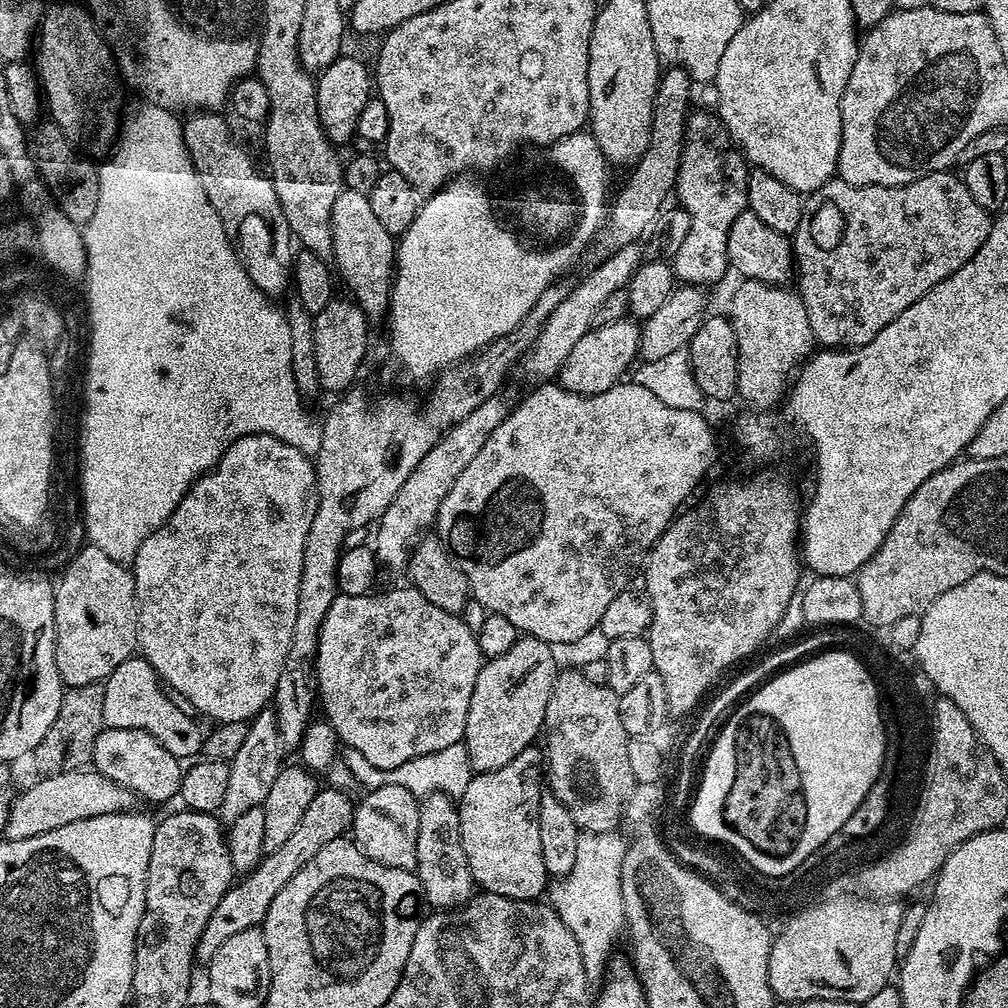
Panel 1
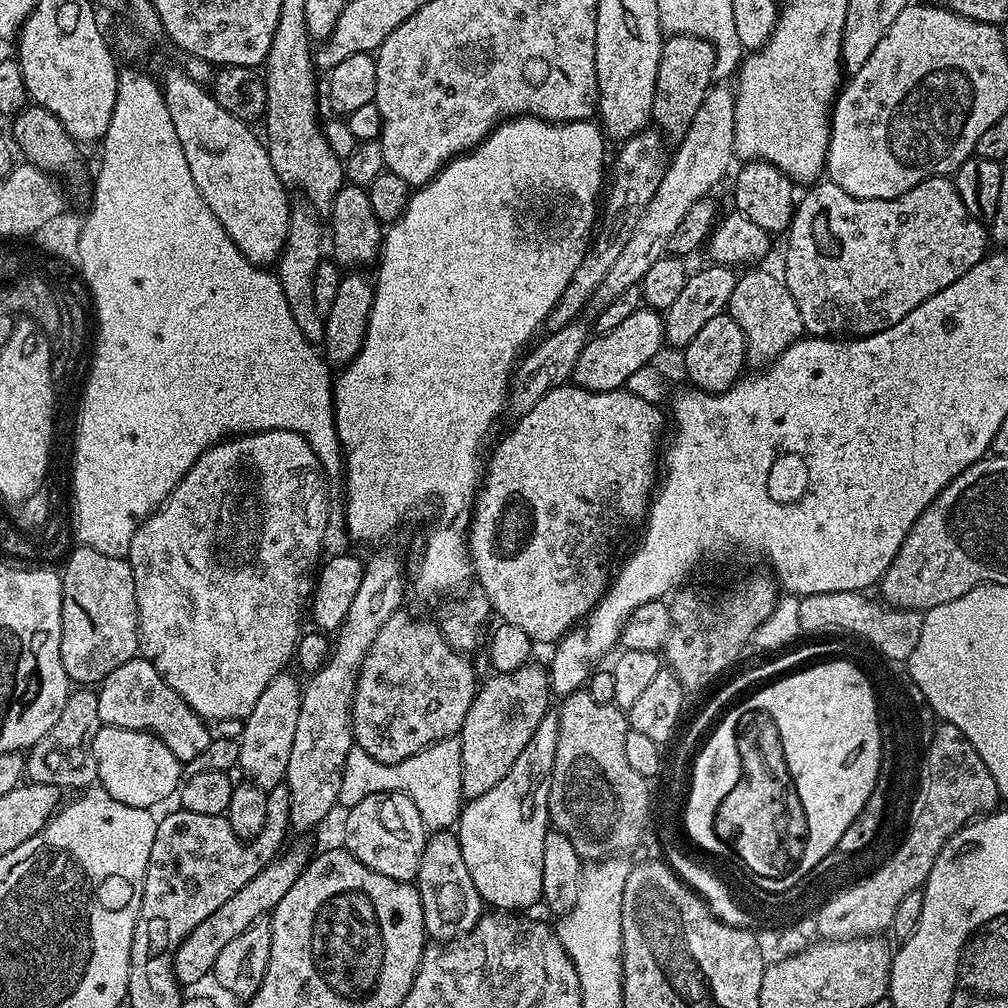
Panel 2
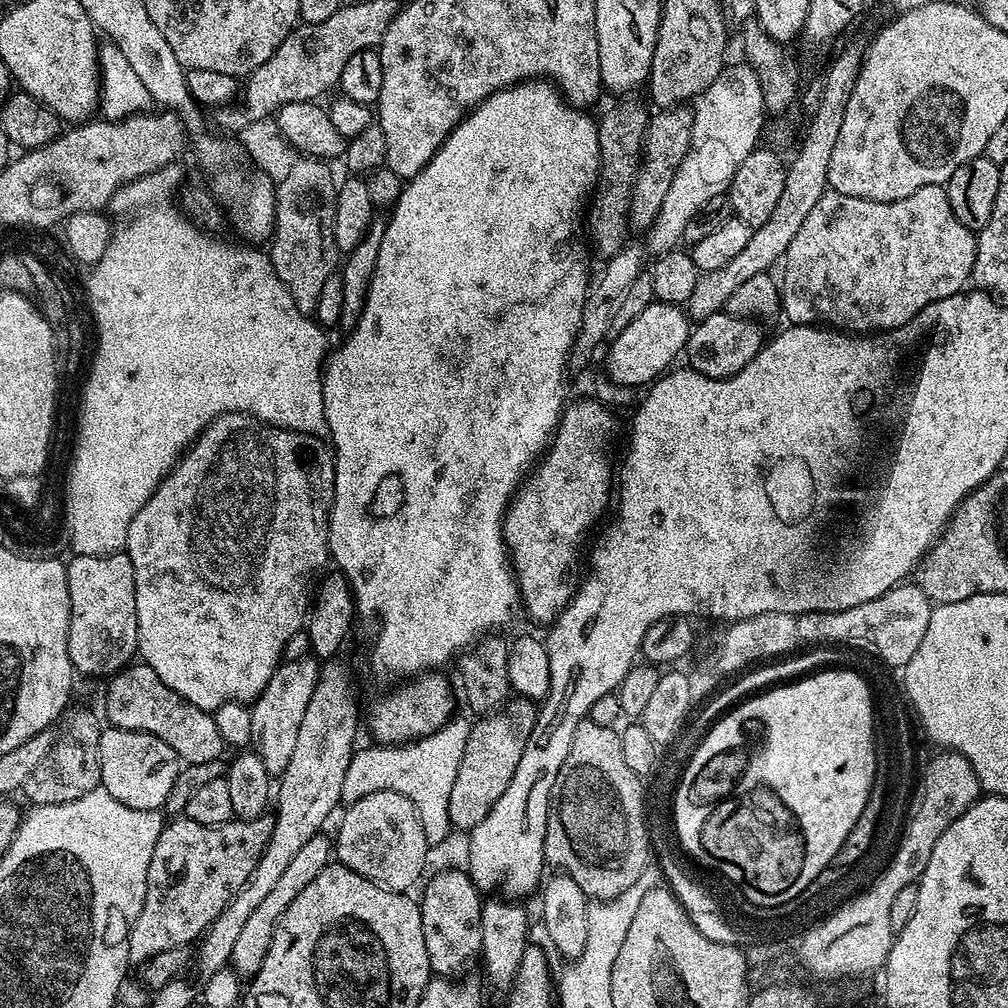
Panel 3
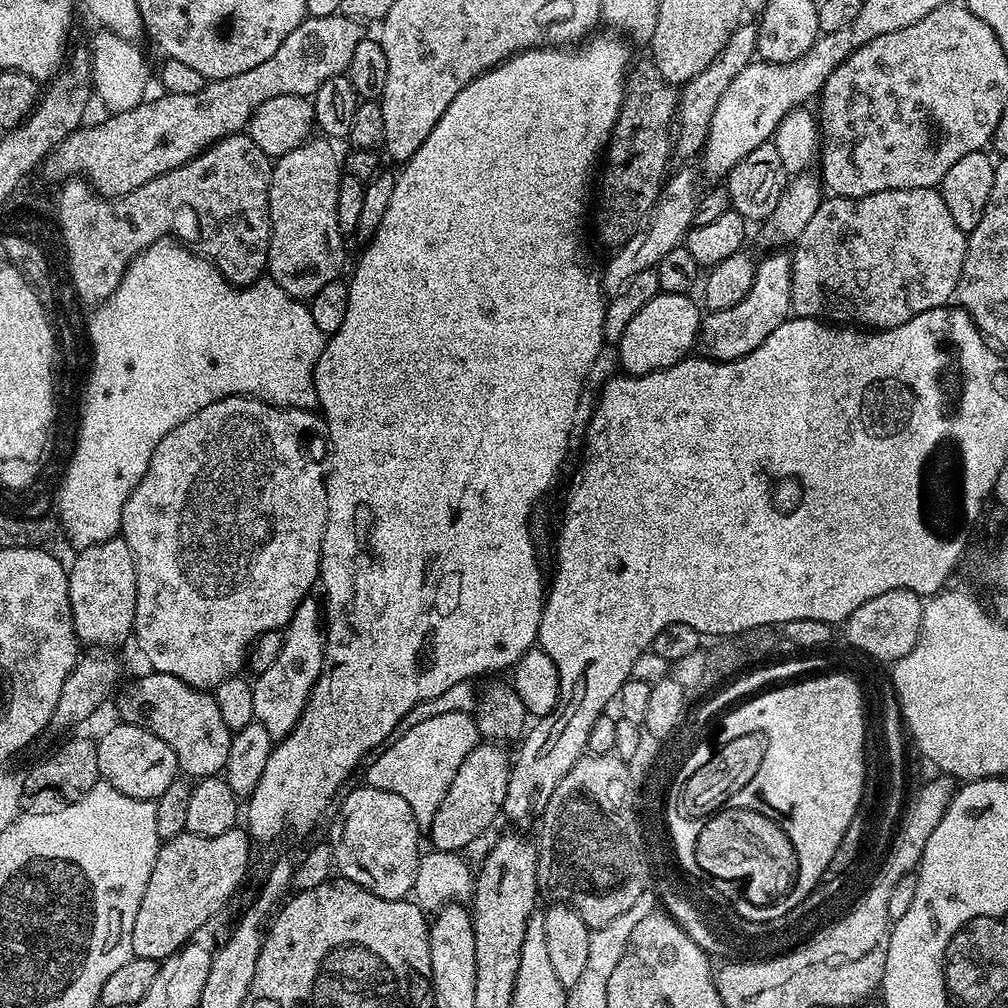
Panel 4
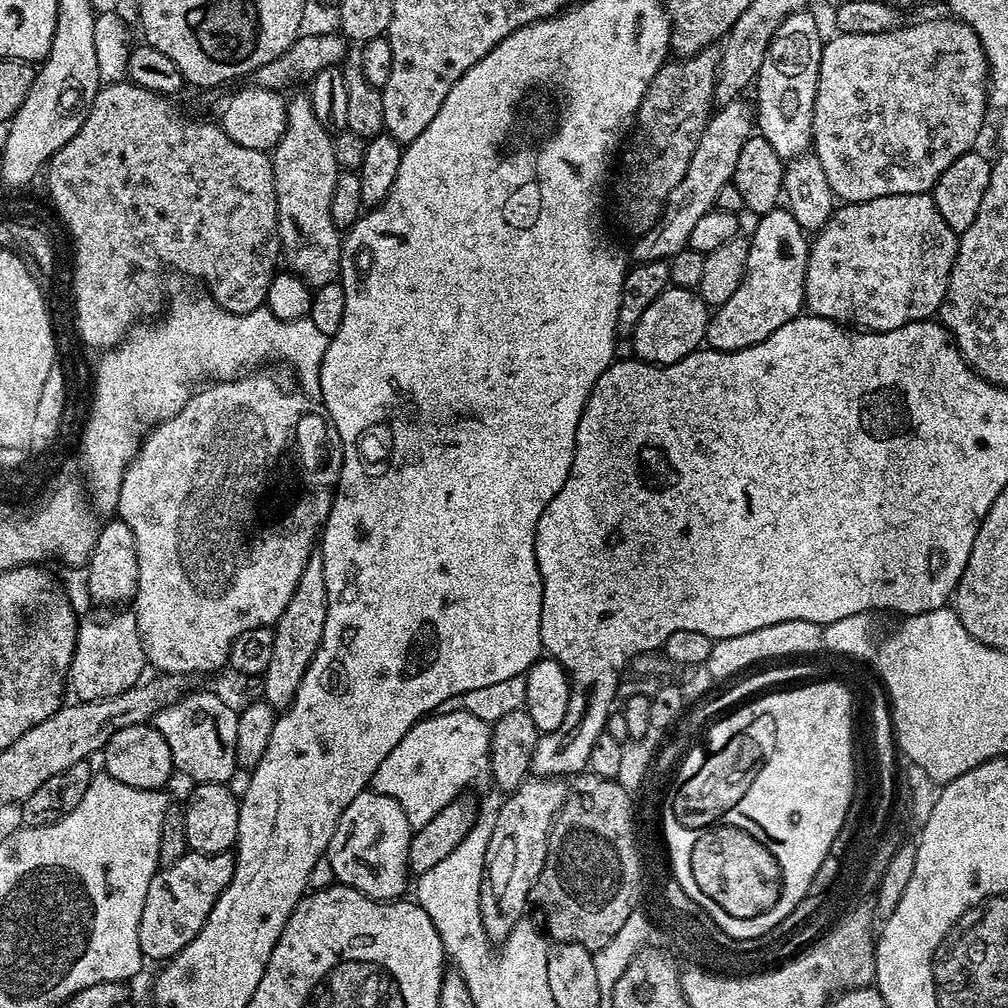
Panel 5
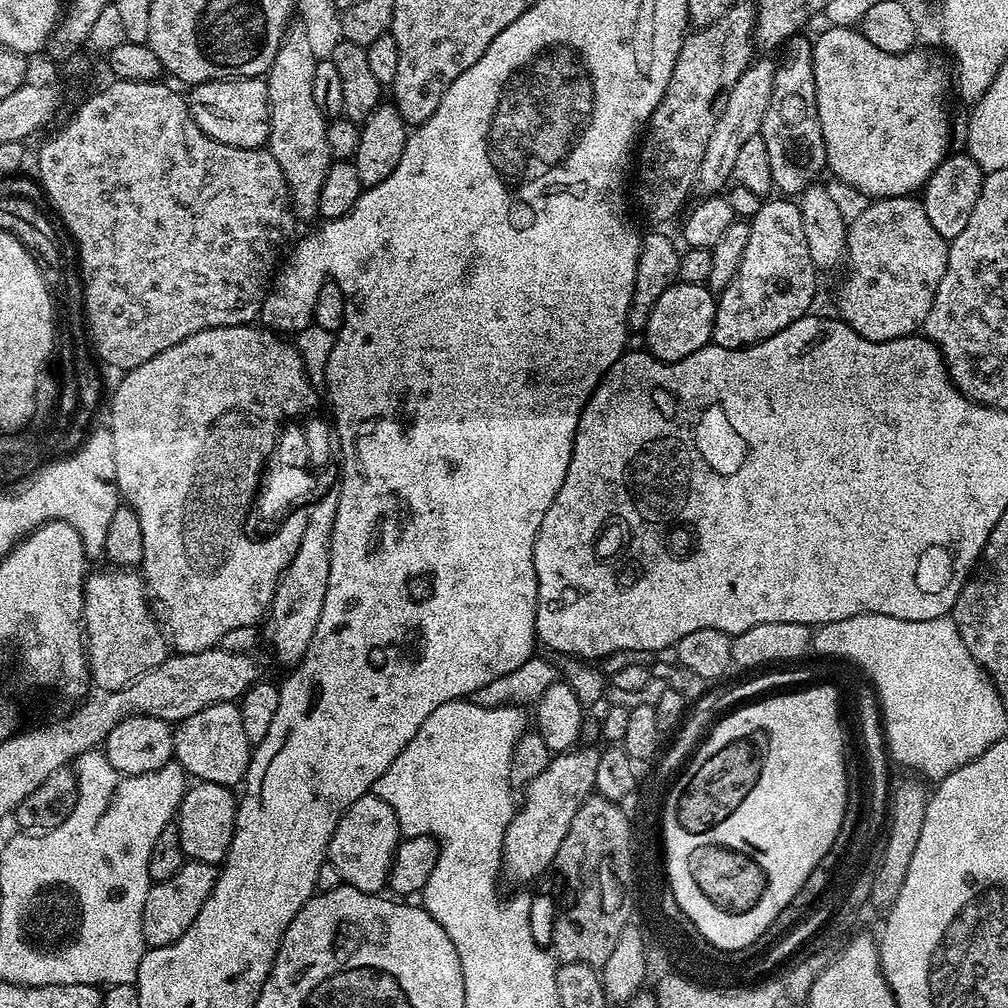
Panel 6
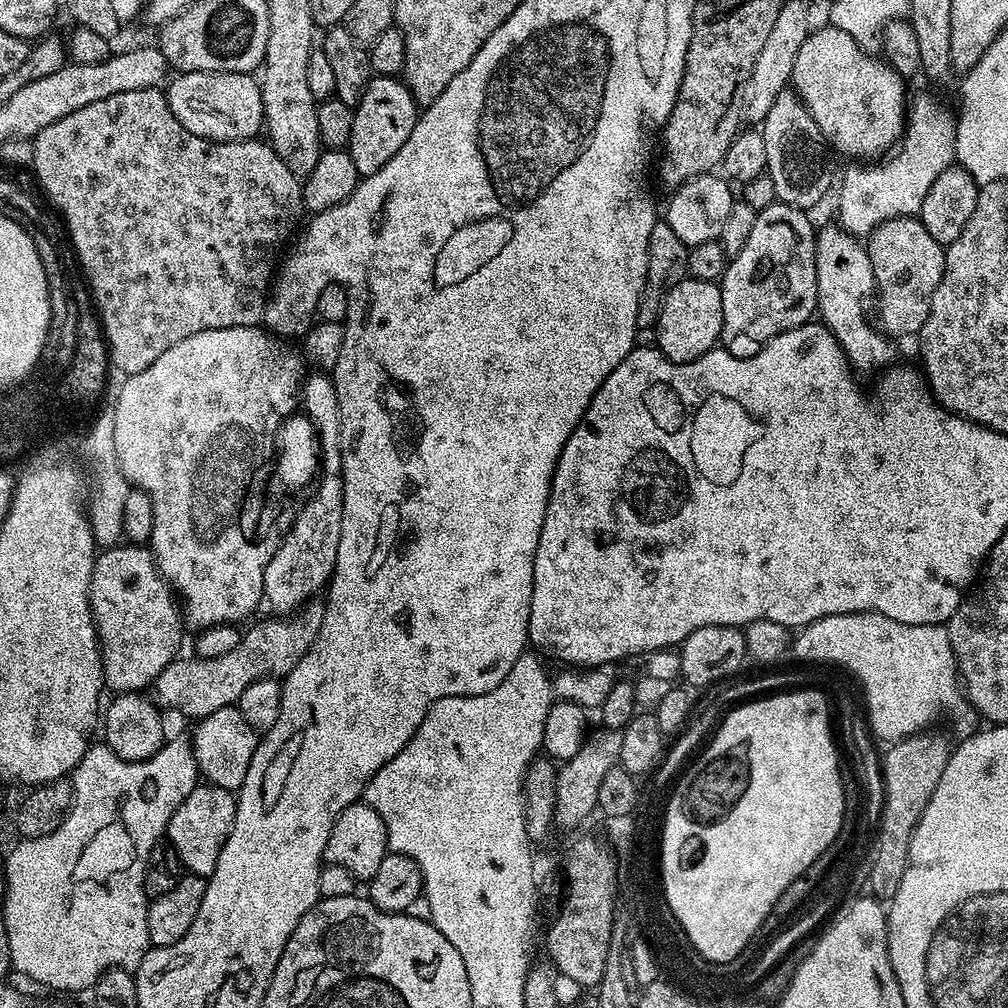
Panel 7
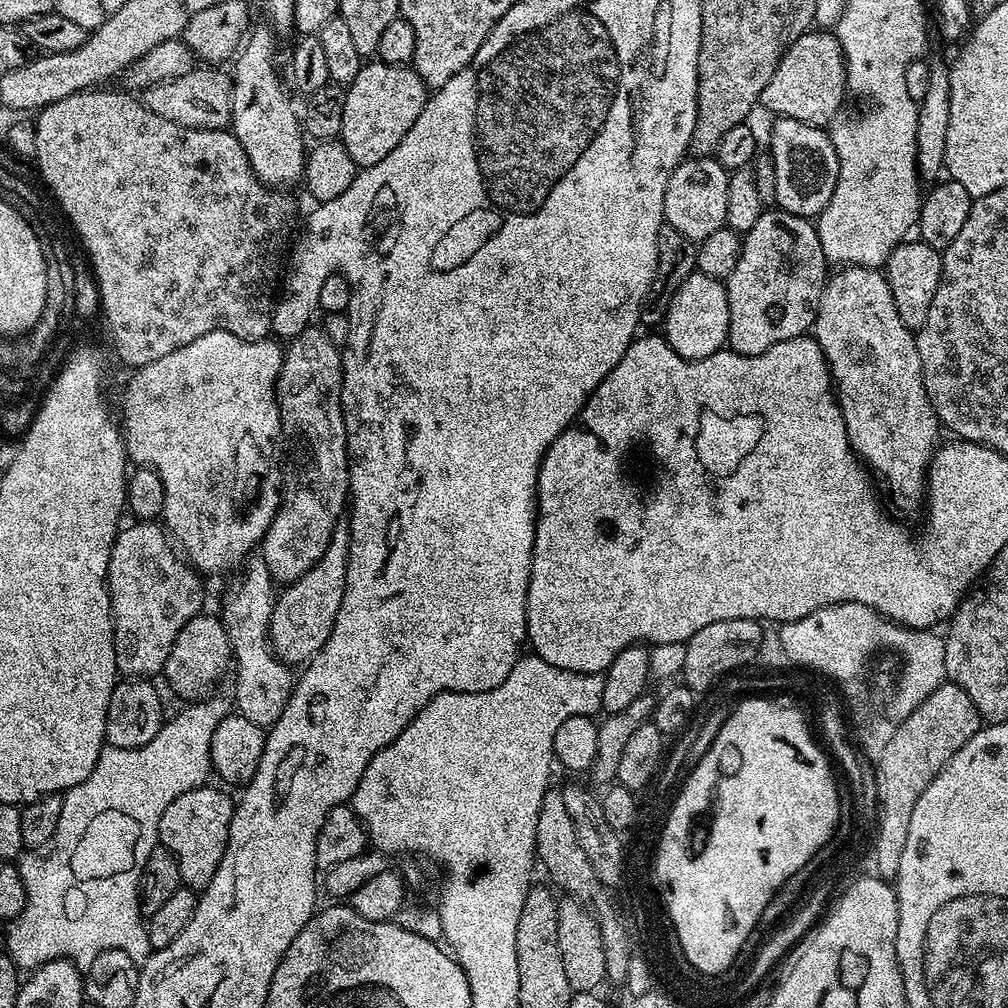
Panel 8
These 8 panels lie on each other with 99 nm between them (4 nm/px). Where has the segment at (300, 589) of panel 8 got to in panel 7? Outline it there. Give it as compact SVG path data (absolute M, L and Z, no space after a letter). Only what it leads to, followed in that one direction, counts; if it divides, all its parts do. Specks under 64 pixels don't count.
M309 602L295 614L272 618L276 620L264 620L261 624L254 625L249 632L245 631L241 635L238 646L234 646L234 650L226 654L214 658L173 660L154 681L155 703L161 709L173 708L184 716L196 716L195 718L214 714L214 710L233 707L242 698L246 686L259 680L283 678L290 670L294 670L294 666L298 666L298 662L302 662L302 654L306 654L314 638L318 638L323 617L323 603Z

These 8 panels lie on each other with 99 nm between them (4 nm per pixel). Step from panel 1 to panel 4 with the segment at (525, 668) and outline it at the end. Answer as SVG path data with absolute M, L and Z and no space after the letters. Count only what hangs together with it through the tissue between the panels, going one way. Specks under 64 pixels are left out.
M480 742L466 754L462 766L458 766L458 774L454 774L454 782L450 782L450 790L446 790L446 798L442 798L442 806L434 810L432 823L427 825L426 836L432 839L437 853L460 854L468 848L492 823L496 815L501 815L508 779L512 773L512 760L507 747L496 742Z

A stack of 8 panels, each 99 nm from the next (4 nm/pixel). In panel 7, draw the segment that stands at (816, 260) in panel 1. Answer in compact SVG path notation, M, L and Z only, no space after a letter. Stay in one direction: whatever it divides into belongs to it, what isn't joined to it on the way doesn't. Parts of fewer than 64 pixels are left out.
M899 216L878 225L867 237L866 247L876 275L880 331L889 338L915 337L930 314L934 290L938 290L938 282L942 282L945 245L934 242L934 237L916 216Z

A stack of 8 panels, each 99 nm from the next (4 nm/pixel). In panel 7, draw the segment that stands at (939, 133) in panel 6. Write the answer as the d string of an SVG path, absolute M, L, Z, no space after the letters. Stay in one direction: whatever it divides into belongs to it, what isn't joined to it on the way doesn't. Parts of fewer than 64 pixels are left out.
M831 26L823 27L817 27L809 32L806 42L802 42L802 50L798 50L798 56L794 61L791 87L811 118L817 123L818 130L821 131L825 141L836 152L838 150L844 156L856 156L852 158L860 162L879 157L881 153L897 143L904 134L905 77L899 76L883 59L865 52L858 46L858 42L854 42L854 38L850 38L850 34L846 34L846 30L838 30Z

